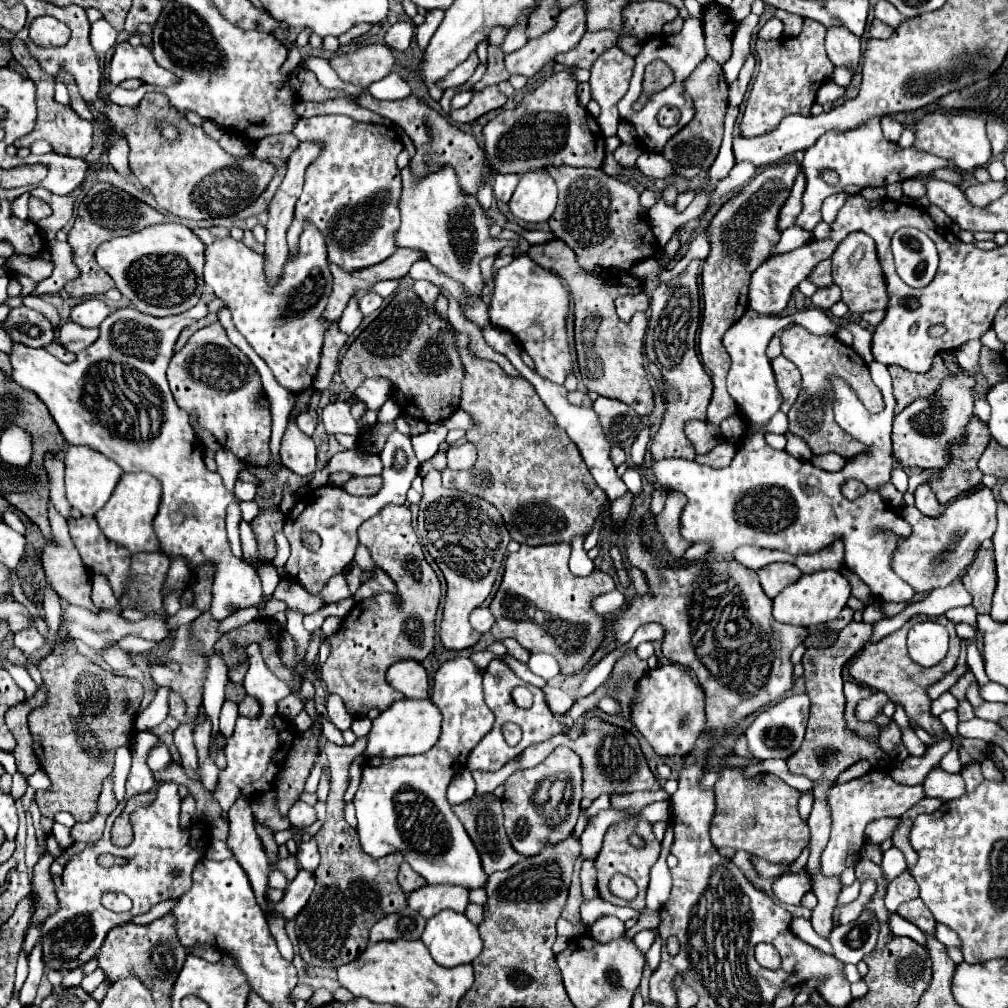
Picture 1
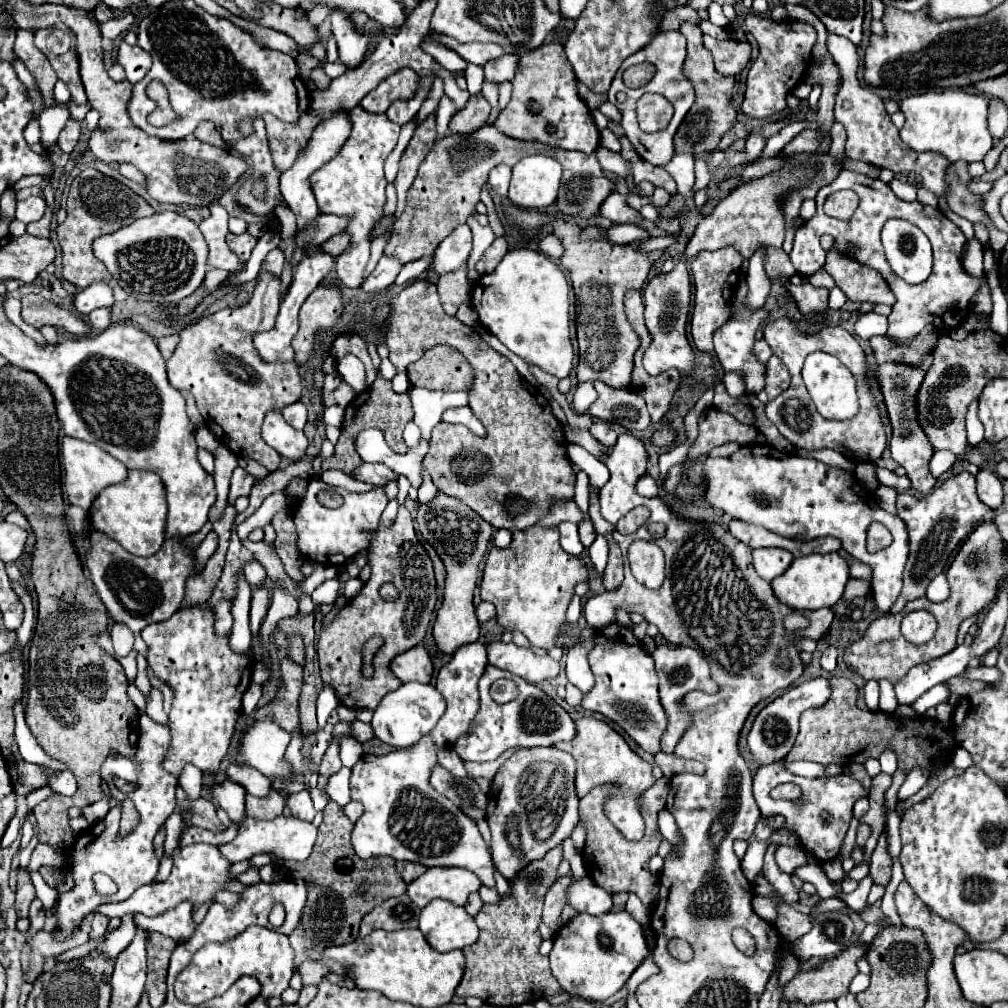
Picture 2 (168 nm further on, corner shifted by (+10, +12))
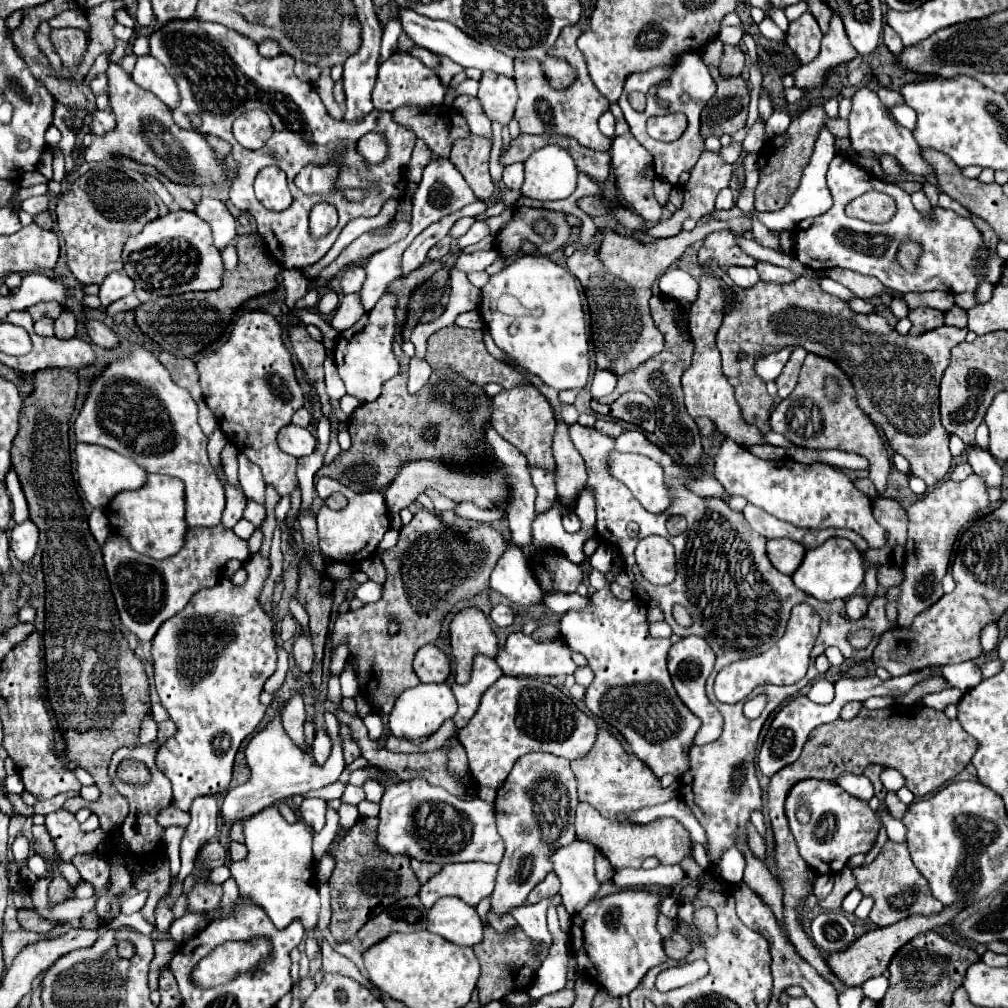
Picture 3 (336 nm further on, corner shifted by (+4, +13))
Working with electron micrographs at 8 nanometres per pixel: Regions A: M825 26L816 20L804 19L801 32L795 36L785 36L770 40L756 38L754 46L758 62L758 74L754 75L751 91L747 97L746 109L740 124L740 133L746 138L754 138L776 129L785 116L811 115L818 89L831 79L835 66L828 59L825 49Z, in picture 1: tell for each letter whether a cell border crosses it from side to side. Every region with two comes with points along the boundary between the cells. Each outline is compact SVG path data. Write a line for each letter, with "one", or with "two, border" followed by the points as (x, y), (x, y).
A: one

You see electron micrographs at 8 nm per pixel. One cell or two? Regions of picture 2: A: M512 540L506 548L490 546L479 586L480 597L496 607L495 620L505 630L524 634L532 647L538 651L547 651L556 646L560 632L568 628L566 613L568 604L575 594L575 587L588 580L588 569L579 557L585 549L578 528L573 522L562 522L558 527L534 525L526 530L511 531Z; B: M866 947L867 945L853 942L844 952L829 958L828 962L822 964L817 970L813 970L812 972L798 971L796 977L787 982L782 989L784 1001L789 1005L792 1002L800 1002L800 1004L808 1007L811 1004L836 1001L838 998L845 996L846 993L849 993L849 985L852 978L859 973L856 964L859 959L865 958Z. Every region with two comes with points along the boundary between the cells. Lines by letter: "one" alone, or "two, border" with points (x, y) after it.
A: two, border (557, 527), (558, 543), (561, 548), (570, 555), (578, 557)
B: one

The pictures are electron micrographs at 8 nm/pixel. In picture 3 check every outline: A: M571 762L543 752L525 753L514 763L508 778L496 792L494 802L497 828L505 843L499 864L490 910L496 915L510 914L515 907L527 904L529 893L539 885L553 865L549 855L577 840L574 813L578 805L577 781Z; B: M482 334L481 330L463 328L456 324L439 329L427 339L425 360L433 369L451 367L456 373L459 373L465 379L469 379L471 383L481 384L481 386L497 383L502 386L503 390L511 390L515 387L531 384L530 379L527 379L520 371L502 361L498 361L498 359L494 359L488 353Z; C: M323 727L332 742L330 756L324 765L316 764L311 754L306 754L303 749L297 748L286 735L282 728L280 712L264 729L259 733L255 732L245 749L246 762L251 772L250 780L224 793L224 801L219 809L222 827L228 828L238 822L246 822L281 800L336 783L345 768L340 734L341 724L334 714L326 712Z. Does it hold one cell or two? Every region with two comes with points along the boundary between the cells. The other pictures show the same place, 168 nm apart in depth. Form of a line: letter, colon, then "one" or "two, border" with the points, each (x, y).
A: one
B: one
C: one

